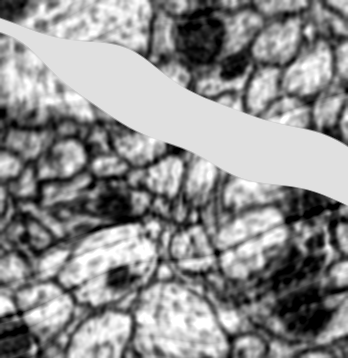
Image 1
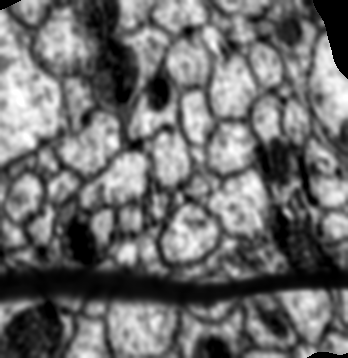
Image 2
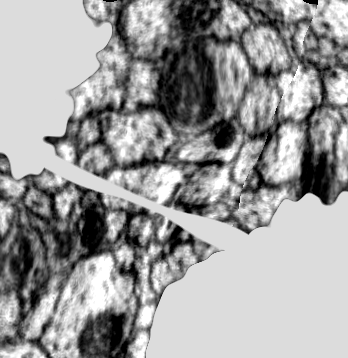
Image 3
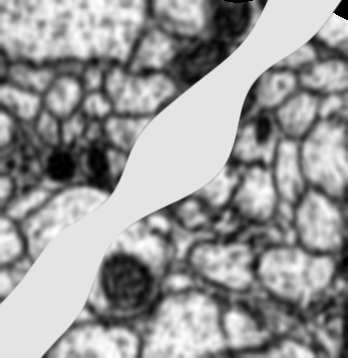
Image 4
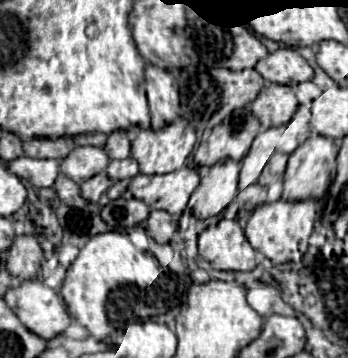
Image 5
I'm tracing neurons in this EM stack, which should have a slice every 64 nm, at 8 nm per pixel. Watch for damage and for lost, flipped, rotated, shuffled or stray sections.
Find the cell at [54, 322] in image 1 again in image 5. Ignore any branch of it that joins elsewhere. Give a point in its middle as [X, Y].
[40, 310]

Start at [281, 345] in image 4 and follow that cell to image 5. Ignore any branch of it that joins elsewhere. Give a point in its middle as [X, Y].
[283, 337]

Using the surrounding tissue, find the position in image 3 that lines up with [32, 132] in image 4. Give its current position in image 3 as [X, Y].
[27, 209]

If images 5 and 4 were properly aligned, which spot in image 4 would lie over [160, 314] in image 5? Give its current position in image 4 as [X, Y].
[127, 317]

